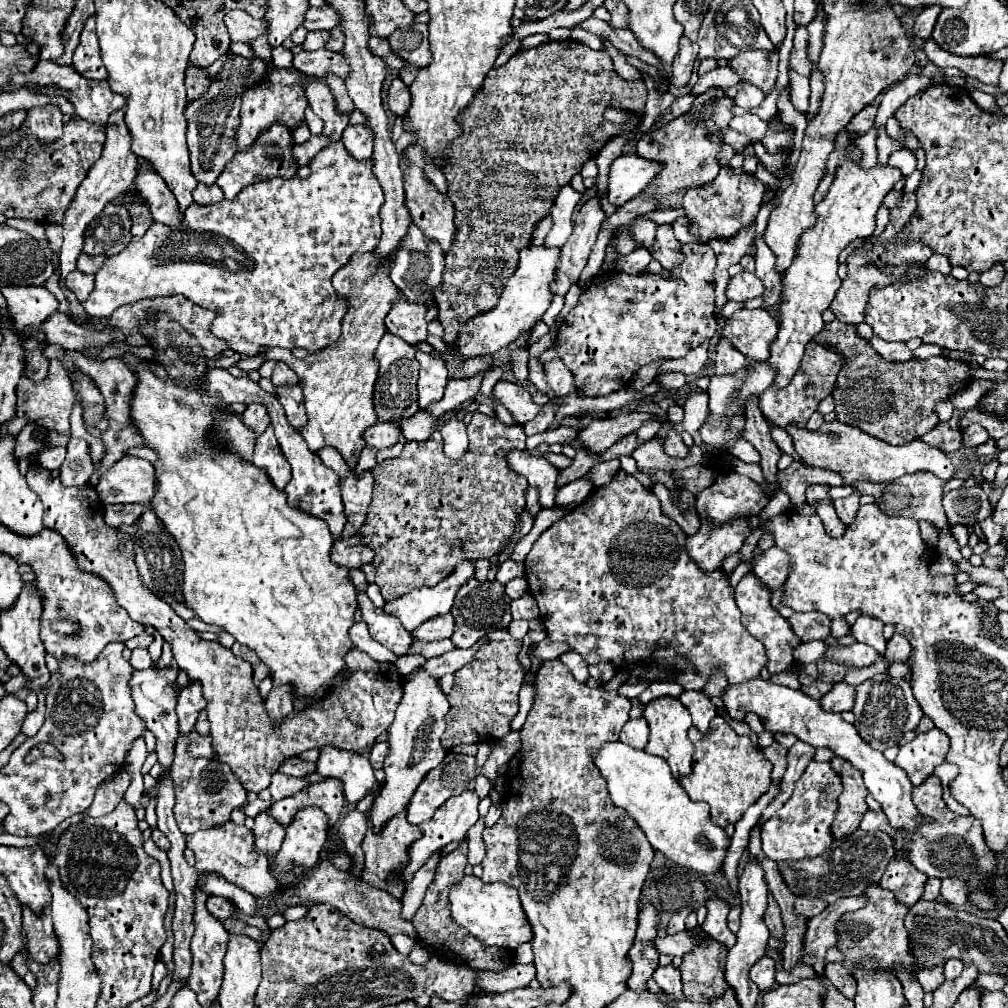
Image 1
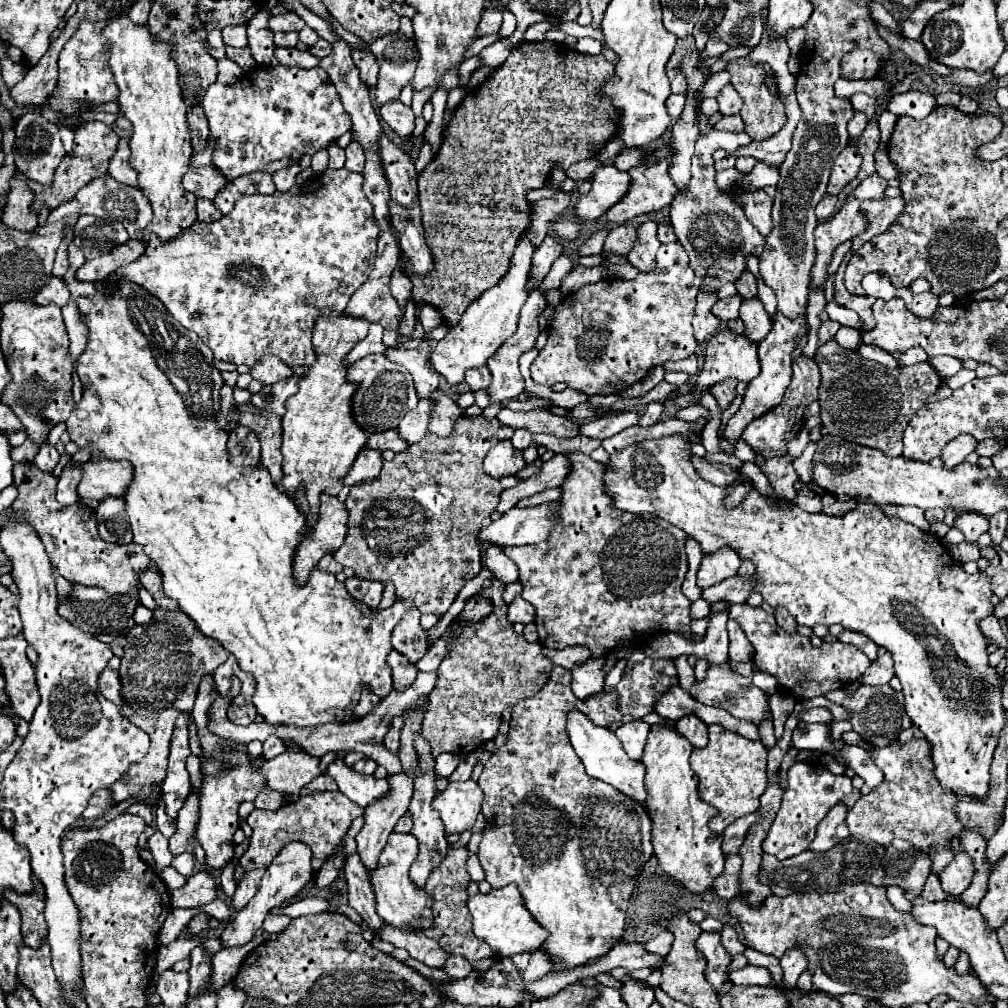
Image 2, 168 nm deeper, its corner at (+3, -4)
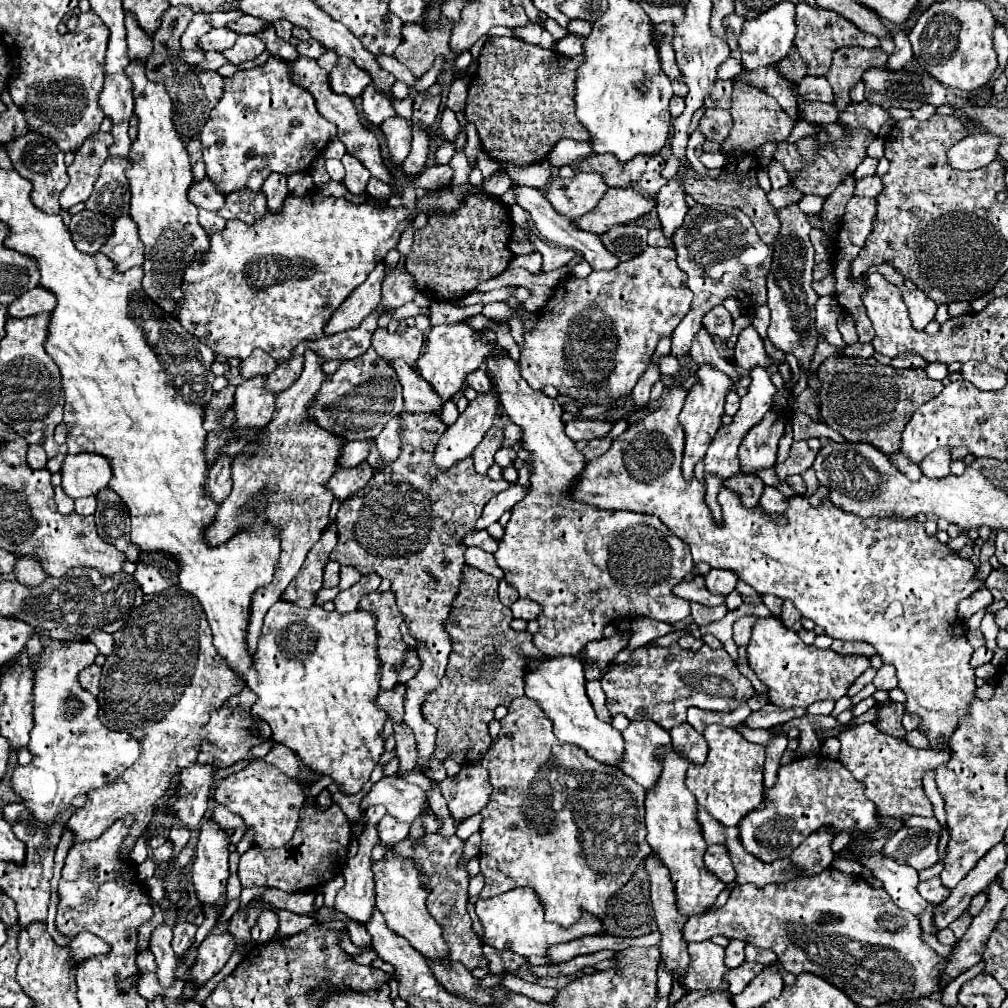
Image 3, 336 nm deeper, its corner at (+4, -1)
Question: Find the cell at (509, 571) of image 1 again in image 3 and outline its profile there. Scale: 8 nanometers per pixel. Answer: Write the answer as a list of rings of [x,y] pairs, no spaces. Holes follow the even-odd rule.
[[[475,567],[465,569],[465,579],[461,581],[461,589],[457,593],[457,599],[453,601],[453,611],[445,621],[445,631],[449,633],[453,647],[447,673],[441,687],[427,695],[423,703],[423,717],[437,727],[435,757],[451,757],[461,765],[471,763],[479,753],[489,749],[491,737],[487,733],[487,723],[493,719],[495,707],[509,705],[515,697],[521,697],[525,693],[525,653],[521,649],[521,643],[533,643],[531,633],[511,629],[513,615],[511,609],[505,609],[505,605],[497,597],[497,579]]]

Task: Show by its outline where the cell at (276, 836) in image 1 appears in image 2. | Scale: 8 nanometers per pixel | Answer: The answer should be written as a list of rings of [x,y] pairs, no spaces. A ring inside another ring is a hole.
[[[254,870],[254,874],[246,874],[244,876],[244,880],[238,884],[236,894],[232,898],[232,904],[230,904],[232,910],[242,910],[254,898],[254,894],[258,892],[262,874],[264,874],[264,870]]]

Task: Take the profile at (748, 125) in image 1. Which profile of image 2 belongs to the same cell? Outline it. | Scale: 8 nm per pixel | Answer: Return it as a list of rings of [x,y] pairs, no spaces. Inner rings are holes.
[[[724,116],[714,124],[714,130],[728,130],[728,132],[742,132],[742,118],[736,116]]]

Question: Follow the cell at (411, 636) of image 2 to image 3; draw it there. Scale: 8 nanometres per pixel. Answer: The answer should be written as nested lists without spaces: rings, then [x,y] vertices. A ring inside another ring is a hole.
[[[373,591],[369,595],[365,595],[365,599],[361,599],[359,609],[367,609],[373,611],[377,615],[377,633],[379,633],[379,659],[383,661],[383,669],[381,669],[381,689],[391,689],[397,683],[397,675],[401,673],[401,663],[409,651],[409,645],[403,641],[403,635],[399,631],[399,625],[403,623],[403,615],[401,609],[397,607],[397,599],[393,595],[393,591]]]

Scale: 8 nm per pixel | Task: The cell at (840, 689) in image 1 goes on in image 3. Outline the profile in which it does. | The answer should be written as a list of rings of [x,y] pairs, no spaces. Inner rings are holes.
[[[771,703],[765,705],[761,711],[755,711],[747,717],[747,725],[749,727],[759,727],[759,729],[769,729],[769,727],[775,727],[779,723],[787,723],[791,721],[793,717],[803,717],[807,715],[805,709],[783,709],[783,707],[773,707]]]

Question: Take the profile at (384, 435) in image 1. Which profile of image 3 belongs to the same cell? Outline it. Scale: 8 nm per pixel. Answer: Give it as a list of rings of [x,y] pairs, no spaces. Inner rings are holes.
[[[365,461],[365,463],[359,463],[357,467],[339,469],[333,475],[333,479],[329,479],[329,489],[333,491],[333,495],[339,501],[345,501],[353,493],[357,493],[359,489],[363,489],[369,483],[371,477],[373,477],[373,467]]]

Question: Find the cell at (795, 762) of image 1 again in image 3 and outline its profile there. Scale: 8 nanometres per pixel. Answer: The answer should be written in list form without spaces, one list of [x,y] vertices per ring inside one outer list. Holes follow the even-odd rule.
[[[709,845],[705,851],[705,867],[709,871],[713,871],[723,883],[733,883],[735,881],[735,871],[733,871],[733,863],[729,859],[729,851],[725,851],[725,847],[717,845]]]

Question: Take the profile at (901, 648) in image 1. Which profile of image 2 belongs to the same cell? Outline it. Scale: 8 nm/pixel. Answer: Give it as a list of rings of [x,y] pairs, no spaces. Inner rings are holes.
[[[882,654],[878,656],[872,666],[866,670],[866,674],[862,674],[862,678],[858,678],[860,684],[868,684],[868,686],[880,686],[880,684],[888,684],[894,676],[894,662],[890,658],[890,654]]]

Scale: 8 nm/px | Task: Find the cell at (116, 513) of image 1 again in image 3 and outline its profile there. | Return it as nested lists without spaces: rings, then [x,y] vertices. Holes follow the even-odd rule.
[[[105,489],[97,495],[97,511],[95,511],[95,523],[101,539],[115,545],[119,551],[127,555],[129,561],[137,563],[139,551],[133,547],[129,539],[131,523],[129,523],[129,511],[121,497],[113,489]]]

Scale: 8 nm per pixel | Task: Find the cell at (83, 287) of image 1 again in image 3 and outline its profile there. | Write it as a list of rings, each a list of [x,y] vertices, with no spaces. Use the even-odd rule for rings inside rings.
[[[37,287],[21,295],[21,299],[17,299],[15,303],[11,303],[7,307],[7,313],[9,317],[29,317],[43,311],[53,311],[53,307],[57,307],[57,299],[53,299],[53,293],[45,291],[43,287]]]

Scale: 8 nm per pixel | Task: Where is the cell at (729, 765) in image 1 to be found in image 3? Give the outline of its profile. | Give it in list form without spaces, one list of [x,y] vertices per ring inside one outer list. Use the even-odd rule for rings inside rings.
[[[709,725],[705,729],[709,755],[703,765],[691,763],[687,771],[687,787],[697,797],[697,803],[713,815],[721,825],[737,825],[749,811],[763,801],[763,763],[765,747],[743,739],[733,727]]]

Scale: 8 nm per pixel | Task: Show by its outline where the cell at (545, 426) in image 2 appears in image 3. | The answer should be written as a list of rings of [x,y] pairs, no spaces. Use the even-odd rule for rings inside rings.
[[[573,419],[565,423],[565,433],[573,441],[581,441],[581,439],[591,441],[595,437],[605,437],[609,429],[611,429],[611,423],[595,421],[595,419]]]

